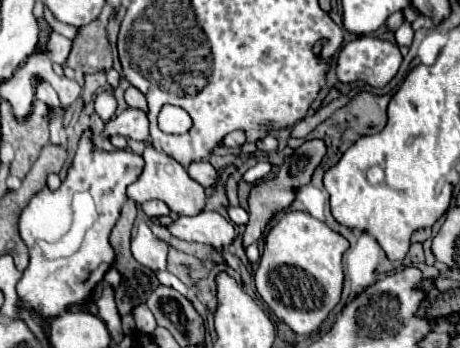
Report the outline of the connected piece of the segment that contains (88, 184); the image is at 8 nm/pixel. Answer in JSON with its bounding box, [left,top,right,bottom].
[18,129,144,317]

